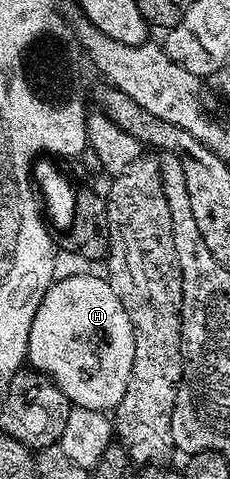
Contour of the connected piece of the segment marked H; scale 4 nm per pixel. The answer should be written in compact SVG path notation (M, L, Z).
M91 272L53 281L28 333L27 365L48 375L72 406L115 411L134 368L134 328L107 277Z

